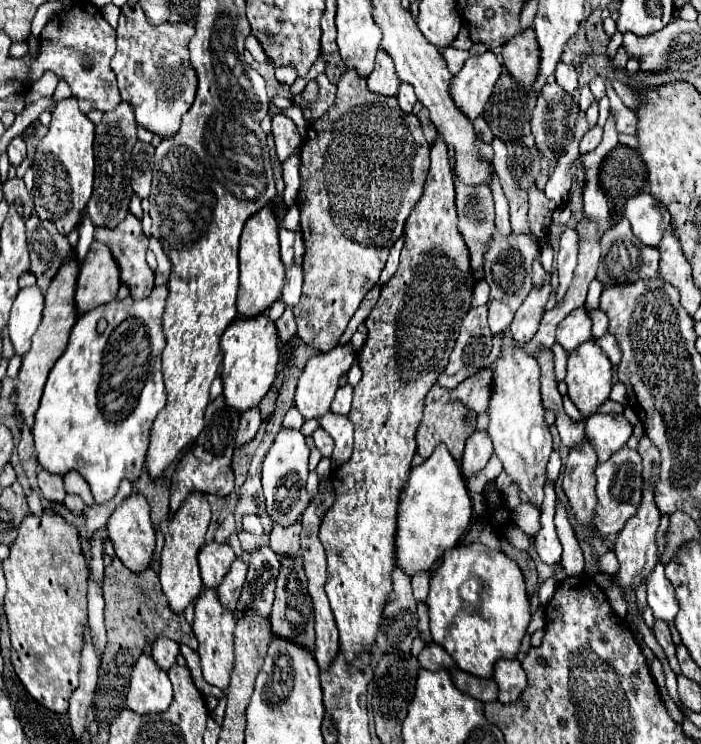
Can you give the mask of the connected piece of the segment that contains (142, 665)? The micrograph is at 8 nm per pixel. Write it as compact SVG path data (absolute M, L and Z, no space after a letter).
M140 655L126 695L126 707L138 715L162 713L172 703L172 683L168 675L156 669L156 663L148 655Z

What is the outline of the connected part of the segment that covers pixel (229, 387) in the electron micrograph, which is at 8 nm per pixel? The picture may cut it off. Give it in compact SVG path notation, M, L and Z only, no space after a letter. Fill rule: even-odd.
M260 313L250 319L246 317L234 319L220 339L220 349L224 355L220 377L224 383L222 395L226 397L226 403L236 411L246 411L258 405L276 379L280 353L278 353L278 333L274 321L266 313Z

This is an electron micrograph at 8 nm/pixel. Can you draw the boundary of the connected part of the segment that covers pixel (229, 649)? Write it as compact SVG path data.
M202 589L202 593L196 599L196 607L194 607L196 619L192 623L192 629L198 637L198 653L202 659L202 675L210 685L216 685L220 689L226 689L230 683L230 673L232 673L232 661L234 661L234 625L236 625L236 617L234 611L226 609L222 605L222 601L218 599L216 589Z

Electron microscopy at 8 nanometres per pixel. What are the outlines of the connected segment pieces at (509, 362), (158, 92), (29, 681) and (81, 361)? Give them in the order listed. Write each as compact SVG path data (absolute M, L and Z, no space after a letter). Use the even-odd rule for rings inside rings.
M502 331L502 357L496 359L494 367L494 395L490 401L490 427L488 435L494 441L496 457L502 461L504 471L514 483L528 495L530 503L540 507L544 501L546 485L546 463L552 453L552 433L544 419L544 405L540 395L540 365L532 355L520 353L512 347L512 333Z
M124 5L120 11L116 35L118 35L118 49L116 55L112 57L112 71L116 73L122 99L134 107L136 121L140 127L146 127L148 131L160 137L172 137L180 129L182 115L192 107L196 95L196 73L190 67L190 55L188 55L188 43L194 35L194 27L188 23L162 23L154 27L146 21L140 5L134 7ZM166 77L170 77L172 83L166 83Z
M42 513L40 517L24 517L14 543L10 545L10 557L2 561L8 593L6 593L6 613L12 639L12 665L26 687L26 691L54 713L66 713L72 691L78 685L80 655L84 647L84 631L88 625L88 565L82 553L80 535L74 525L70 525L58 513Z
M158 285L146 299L126 297L124 301L110 301L78 317L68 347L64 355L52 367L40 407L36 411L36 423L32 427L38 463L56 475L64 475L70 469L76 469L90 485L96 503L110 501L122 479L136 481L144 467L144 457L148 449L150 427L166 405L166 389L162 381L160 355L166 345L162 331L164 303L168 297L168 287ZM106 317L108 323L116 323L116 329L98 333L98 321Z

